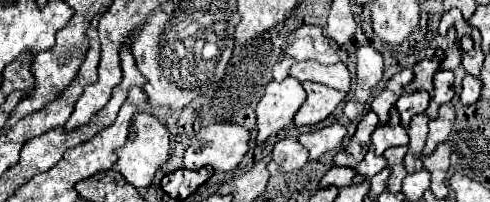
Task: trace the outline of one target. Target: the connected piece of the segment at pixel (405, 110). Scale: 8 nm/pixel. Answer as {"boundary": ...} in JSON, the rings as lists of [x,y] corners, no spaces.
{"boundary":[[[415,91],[415,93],[403,93],[403,97],[395,103],[395,109],[399,111],[401,125],[407,129],[413,115],[419,115],[429,105],[429,93],[427,91]]]}

